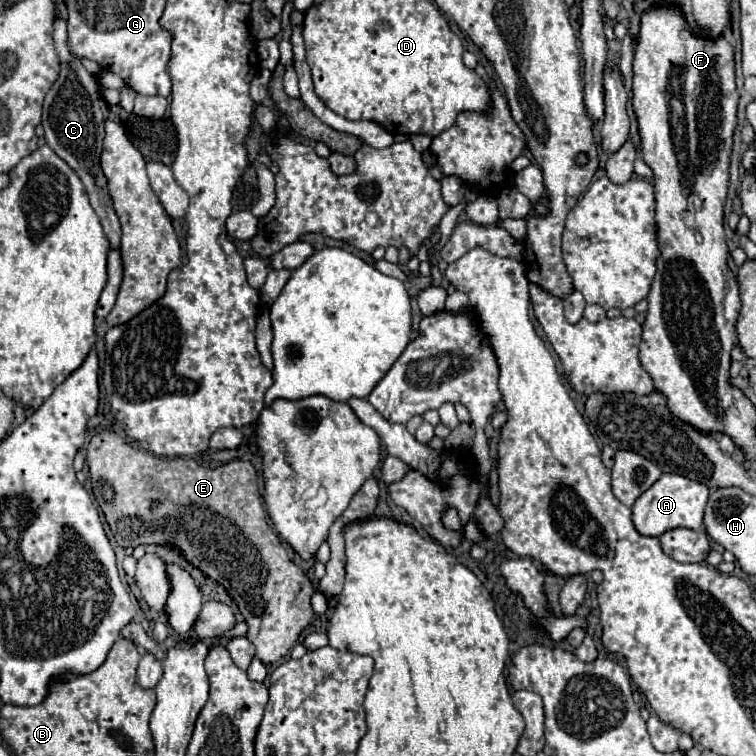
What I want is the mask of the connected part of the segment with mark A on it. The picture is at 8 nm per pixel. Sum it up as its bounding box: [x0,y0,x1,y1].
[633,474,709,536]

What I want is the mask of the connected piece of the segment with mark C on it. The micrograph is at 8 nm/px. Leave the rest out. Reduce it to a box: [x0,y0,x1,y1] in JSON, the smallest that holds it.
[41,18,121,250]

